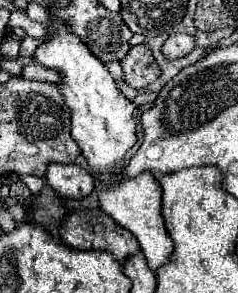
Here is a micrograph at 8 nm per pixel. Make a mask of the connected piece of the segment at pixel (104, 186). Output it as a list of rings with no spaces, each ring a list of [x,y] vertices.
[[[51,20],[49,28],[53,30],[53,38],[37,48],[35,60],[47,68],[59,68],[63,74],[59,92],[65,94],[65,102],[71,108],[71,136],[79,144],[81,156],[87,160],[91,176],[99,186],[99,208],[123,228],[133,232],[141,246],[141,252],[147,258],[149,270],[155,272],[157,268],[161,268],[161,264],[167,264],[171,260],[173,240],[163,224],[161,188],[157,184],[157,178],[151,172],[129,178],[123,174],[121,168],[121,164],[125,162],[125,154],[137,142],[133,120],[135,104],[117,90],[113,76],[107,72],[107,66],[101,64],[85,48],[85,44],[67,30],[65,24],[61,24],[59,20]]]

